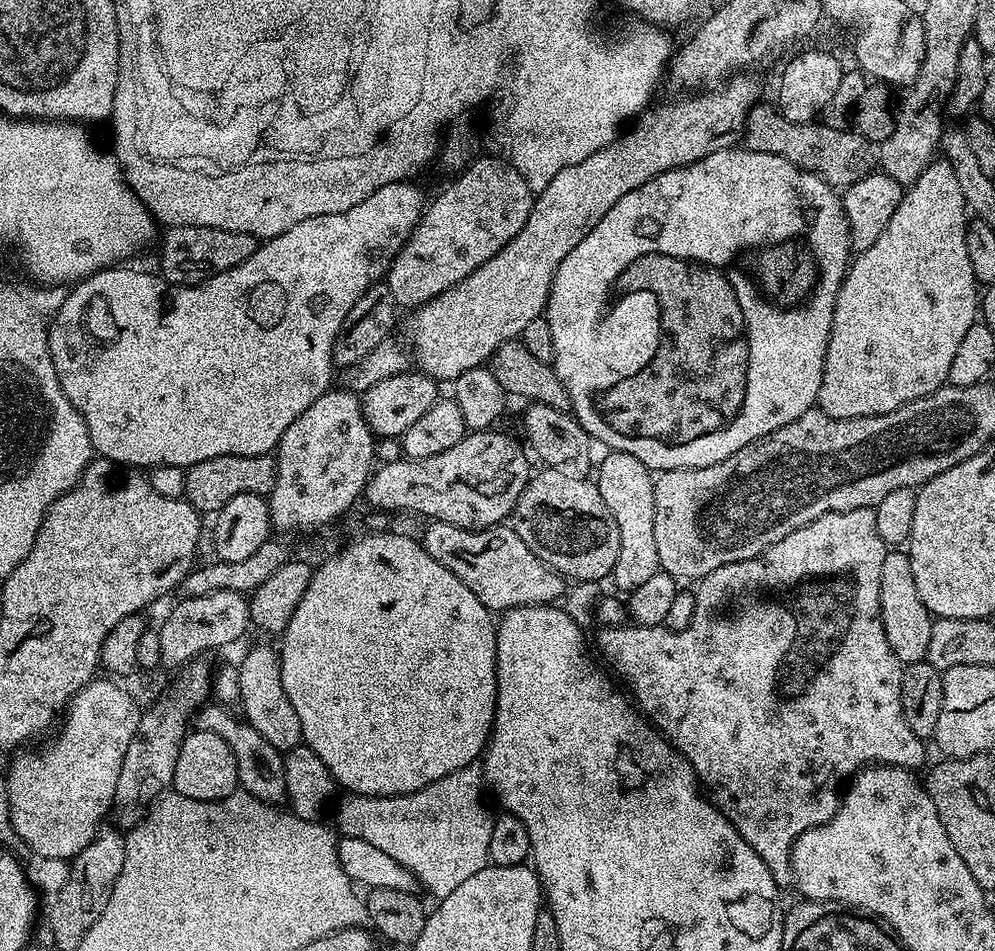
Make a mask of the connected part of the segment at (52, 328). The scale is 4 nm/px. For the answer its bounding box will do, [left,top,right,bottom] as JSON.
[48,180,426,470]

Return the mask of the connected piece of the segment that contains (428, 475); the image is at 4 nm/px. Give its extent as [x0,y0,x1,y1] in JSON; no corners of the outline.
[362,431,528,528]

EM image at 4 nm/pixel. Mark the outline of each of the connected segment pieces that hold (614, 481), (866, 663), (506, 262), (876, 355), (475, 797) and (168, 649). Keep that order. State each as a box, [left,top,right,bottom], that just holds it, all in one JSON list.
[[594,451,661,593],[596,508,925,886],[406,74,758,382],[818,158,978,420],[334,763,494,898],[158,590,250,670]]

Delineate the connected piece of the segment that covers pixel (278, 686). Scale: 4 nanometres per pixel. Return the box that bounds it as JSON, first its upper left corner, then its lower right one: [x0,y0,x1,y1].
[238,644,304,754]

